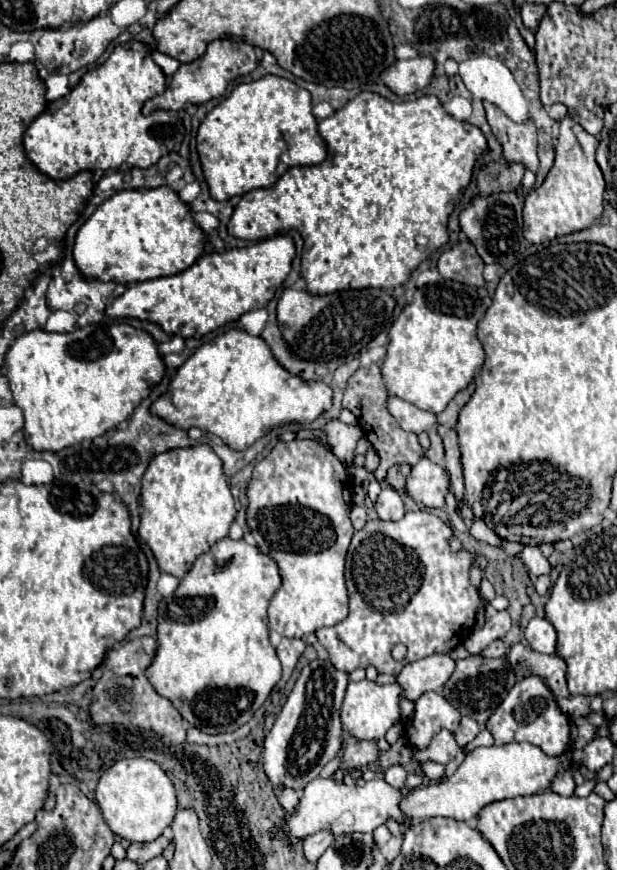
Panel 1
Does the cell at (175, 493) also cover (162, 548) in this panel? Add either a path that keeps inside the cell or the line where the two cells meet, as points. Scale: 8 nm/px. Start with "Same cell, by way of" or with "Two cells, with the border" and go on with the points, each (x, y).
Same cell, by way of (161, 503)

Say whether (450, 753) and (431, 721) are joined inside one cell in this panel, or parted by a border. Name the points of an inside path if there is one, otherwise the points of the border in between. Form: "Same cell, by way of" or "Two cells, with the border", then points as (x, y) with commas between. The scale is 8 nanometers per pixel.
Two cells, with the border (413, 750), (427, 749), (430, 746), (432, 739), (436, 735), (438, 735), (438, 733), (443, 728), (448, 728), (450, 731), (454, 732)

